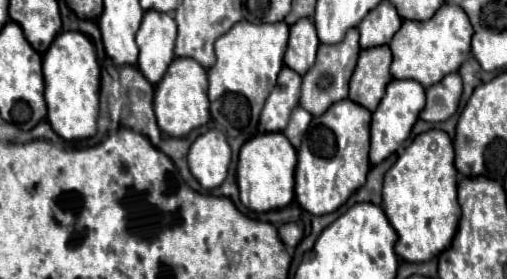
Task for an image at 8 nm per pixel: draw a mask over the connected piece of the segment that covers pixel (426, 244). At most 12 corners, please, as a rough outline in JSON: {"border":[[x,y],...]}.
{"border":[[443,130],[419,134],[385,174],[395,254],[427,262],[459,224]]}

